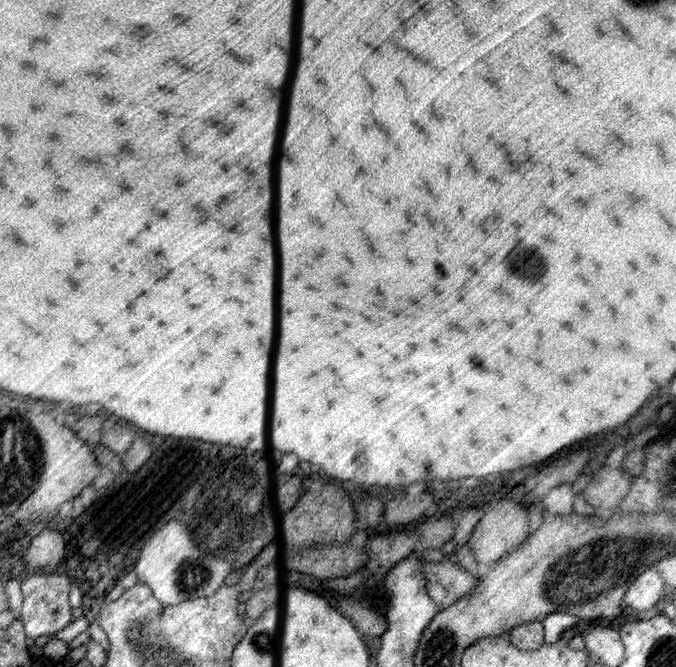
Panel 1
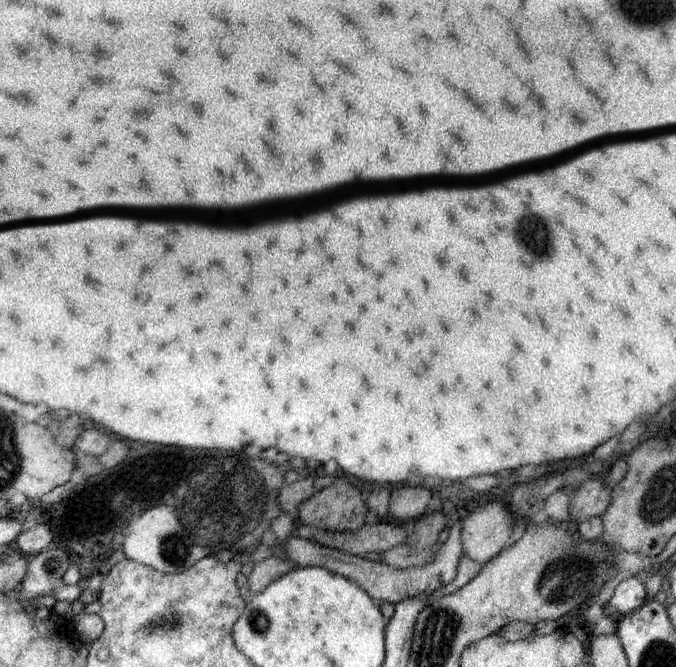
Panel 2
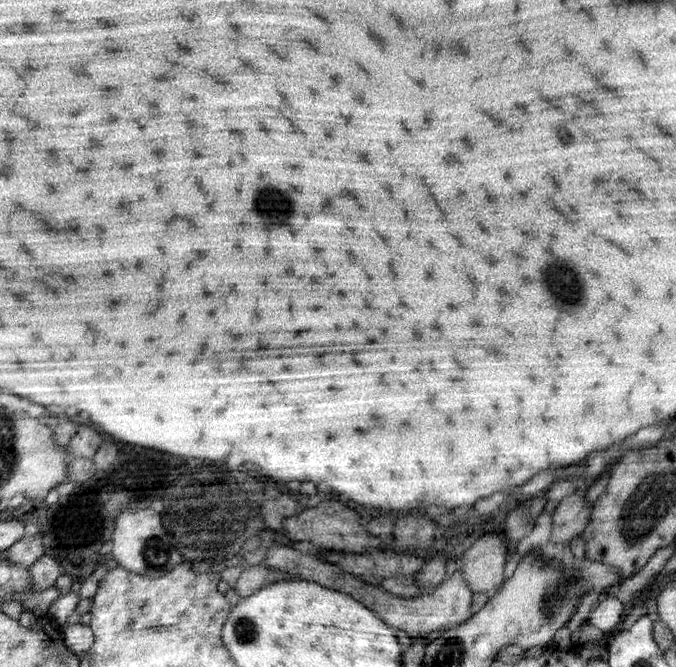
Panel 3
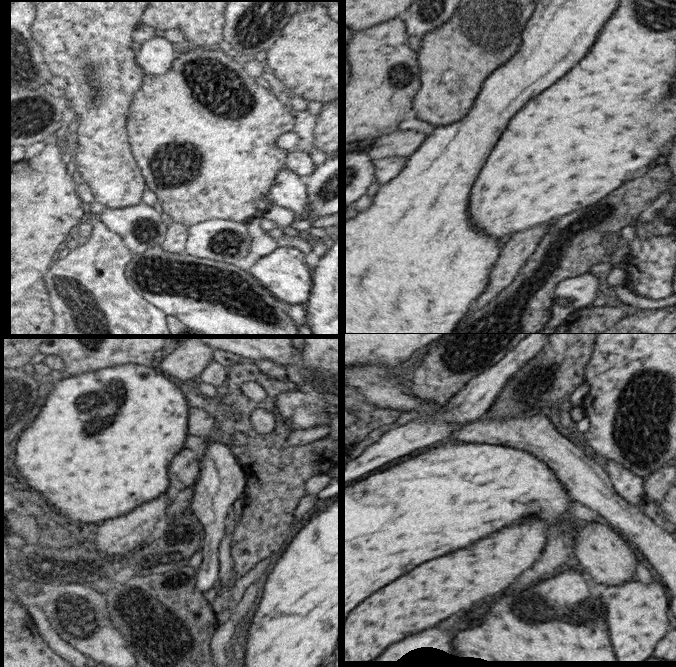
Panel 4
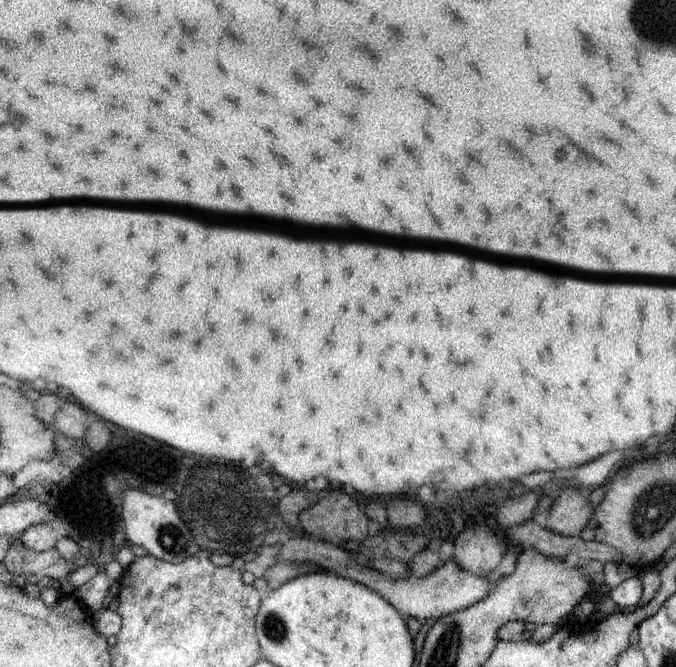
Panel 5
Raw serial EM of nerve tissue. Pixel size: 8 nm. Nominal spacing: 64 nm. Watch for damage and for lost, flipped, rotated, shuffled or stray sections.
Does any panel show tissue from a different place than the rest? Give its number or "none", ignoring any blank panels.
4

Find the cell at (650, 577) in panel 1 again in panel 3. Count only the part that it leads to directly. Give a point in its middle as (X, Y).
(608, 616)

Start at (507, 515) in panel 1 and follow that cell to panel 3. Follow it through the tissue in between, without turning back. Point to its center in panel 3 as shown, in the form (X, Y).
(486, 564)

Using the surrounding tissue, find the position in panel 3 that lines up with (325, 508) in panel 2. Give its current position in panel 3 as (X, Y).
(319, 525)

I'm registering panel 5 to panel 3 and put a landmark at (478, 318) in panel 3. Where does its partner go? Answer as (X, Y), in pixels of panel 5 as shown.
(470, 291)

